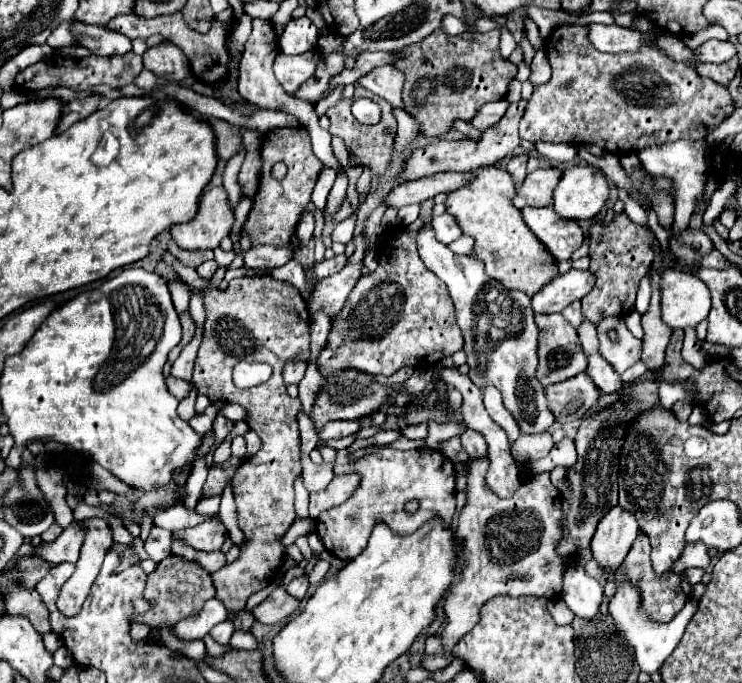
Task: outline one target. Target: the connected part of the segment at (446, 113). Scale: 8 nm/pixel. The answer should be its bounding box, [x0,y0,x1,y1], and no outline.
[394,29,518,137]

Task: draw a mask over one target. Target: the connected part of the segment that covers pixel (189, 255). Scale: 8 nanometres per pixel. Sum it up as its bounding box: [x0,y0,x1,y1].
[168,241,214,267]

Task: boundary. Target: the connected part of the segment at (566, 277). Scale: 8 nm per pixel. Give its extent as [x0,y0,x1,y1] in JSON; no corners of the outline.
[532,269,596,313]

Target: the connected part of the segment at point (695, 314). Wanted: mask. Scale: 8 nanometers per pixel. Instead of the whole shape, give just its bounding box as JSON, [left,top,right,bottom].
[653,257,710,329]

